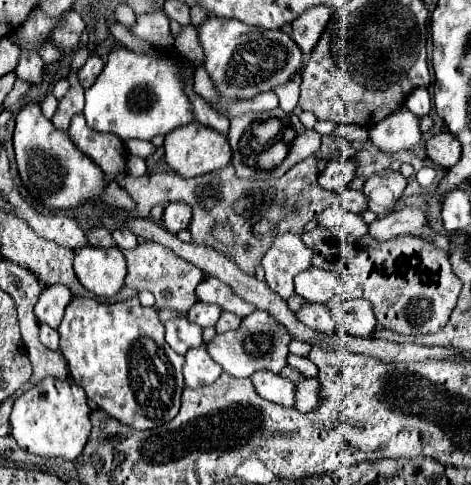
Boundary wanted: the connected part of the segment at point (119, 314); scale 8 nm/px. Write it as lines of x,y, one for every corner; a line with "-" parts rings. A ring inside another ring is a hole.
72,298
62,324
58,326
60,332
60,352
68,362
70,376
84,388
86,396
98,404
108,416
128,424
136,430
148,430
154,426
162,426
172,420
180,408
180,396
184,388
182,380
182,364
184,358
172,348
168,348
164,340
164,324
158,318
154,308
140,306
138,298
130,298
124,302
98,302
96,298

